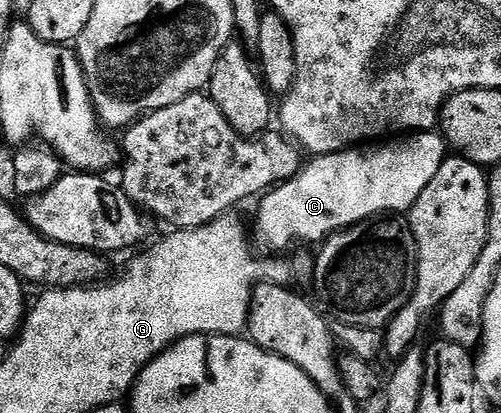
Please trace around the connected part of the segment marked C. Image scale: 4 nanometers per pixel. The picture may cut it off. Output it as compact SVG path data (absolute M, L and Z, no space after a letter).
M412 132L407 136L396 136L391 140L381 141L379 144L368 144L363 148L349 148L340 150L337 154L321 154L311 159L312 163L304 164L300 167L298 174L285 182L275 185L272 189L259 199L260 207L256 210L256 234L254 230L254 242L257 247L265 246L268 252L284 252L280 250L288 250L296 241L300 242L316 242L323 243L325 238L329 238L334 232L345 230L348 226L353 226L355 222L362 222L366 218L375 218L377 216L387 215L389 212L407 212L411 210L412 205L418 200L418 196L422 196L422 188L426 188L426 184L430 184L430 180L434 180L434 176L438 173L438 168L442 168L445 158L449 157L450 147L444 140L443 134L439 132Z

